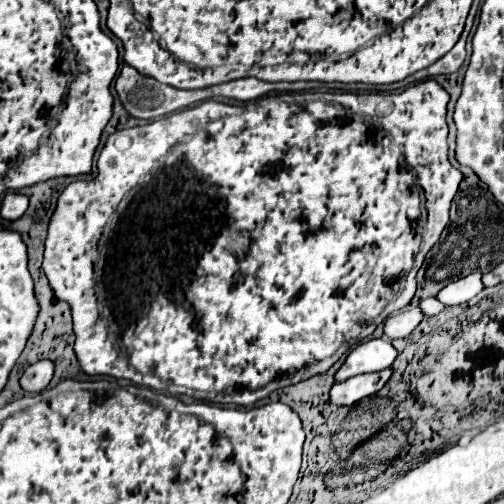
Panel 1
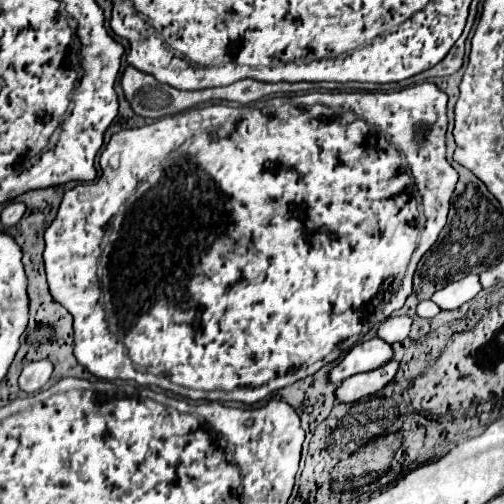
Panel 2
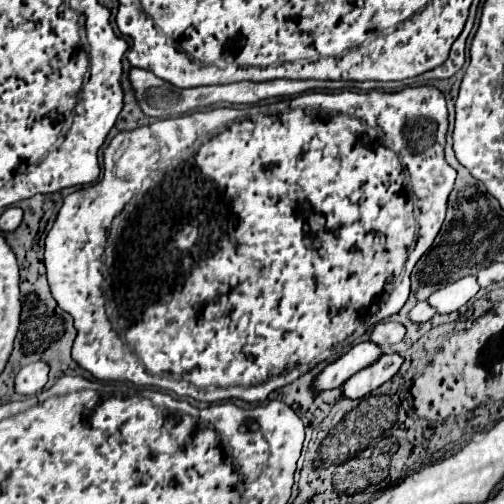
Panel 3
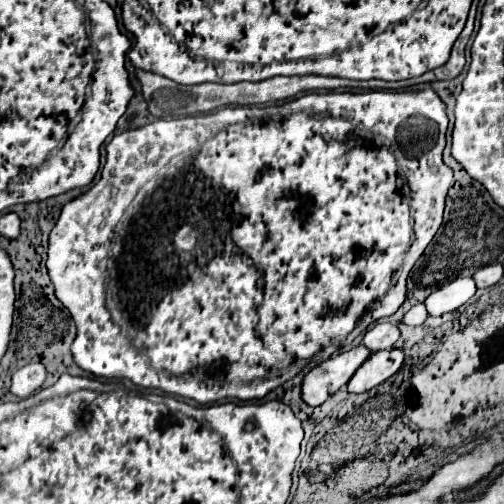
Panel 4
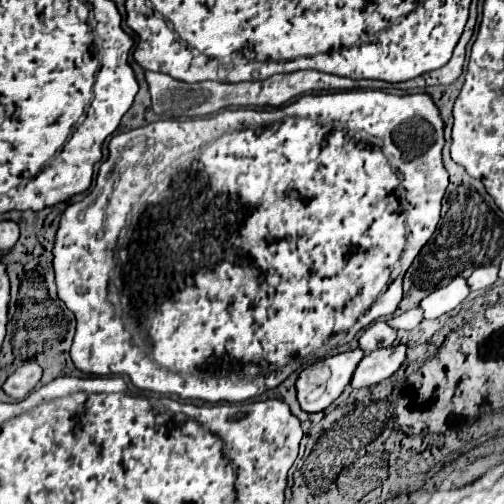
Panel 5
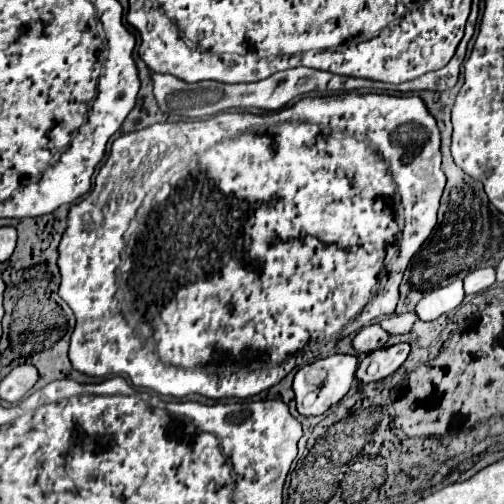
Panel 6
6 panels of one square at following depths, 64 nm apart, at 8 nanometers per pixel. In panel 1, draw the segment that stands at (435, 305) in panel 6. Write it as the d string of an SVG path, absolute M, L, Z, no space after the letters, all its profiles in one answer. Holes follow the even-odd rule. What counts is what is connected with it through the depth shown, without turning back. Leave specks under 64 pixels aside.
M472 272L468 276L456 278L436 294L436 300L440 300L444 306L456 306L456 304L468 302L484 288L480 278L482 278L480 272Z

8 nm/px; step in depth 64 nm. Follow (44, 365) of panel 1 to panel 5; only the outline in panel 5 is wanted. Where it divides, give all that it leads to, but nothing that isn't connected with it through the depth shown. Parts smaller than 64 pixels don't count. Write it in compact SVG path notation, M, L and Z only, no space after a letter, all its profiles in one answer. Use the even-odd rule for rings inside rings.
M30 362L30 364L24 364L20 368L16 368L14 374L10 374L6 378L6 382L2 384L2 390L14 398L14 400L22 400L26 398L34 386L40 382L40 376L42 376L42 370L36 362Z

